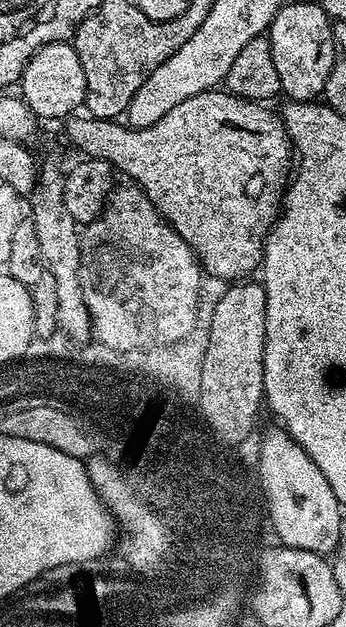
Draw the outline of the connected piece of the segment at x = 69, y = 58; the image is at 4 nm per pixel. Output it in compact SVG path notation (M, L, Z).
M55 41L41 47L26 63L18 82L19 96L40 119L44 117L64 119L75 114L79 110L76 108L84 105L87 90L86 75L82 71L82 59L78 59L75 44L68 41Z

